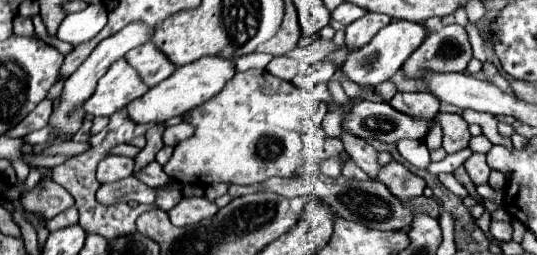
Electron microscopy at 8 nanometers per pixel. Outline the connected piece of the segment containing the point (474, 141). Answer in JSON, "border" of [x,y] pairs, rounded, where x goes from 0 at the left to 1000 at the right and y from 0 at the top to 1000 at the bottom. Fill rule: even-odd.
{"border":[[[885,533],[885,541],[877,541],[877,557],[873,557],[873,580],[881,588],[881,596],[899,596],[899,604],[907,604],[914,580],[918,580],[918,565],[914,565],[914,549],[907,541],[907,533]]]}

